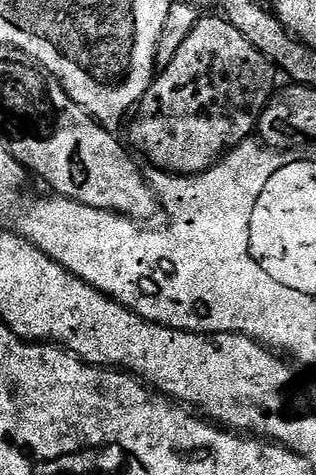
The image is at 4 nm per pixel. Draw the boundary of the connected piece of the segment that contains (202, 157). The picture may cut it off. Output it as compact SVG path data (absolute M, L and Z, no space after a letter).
M200 17L185 44L181 44L177 56L173 56L173 64L158 71L155 81L140 100L133 114L135 123L131 126L130 145L136 151L139 149L152 162L152 167L166 170L169 174L205 172L228 150L248 141L256 133L259 118L276 93L275 74L276 67L270 60L257 52L257 48L253 48L253 44L249 44L249 40L245 40L245 36L241 36L241 32L237 32L226 18Z

